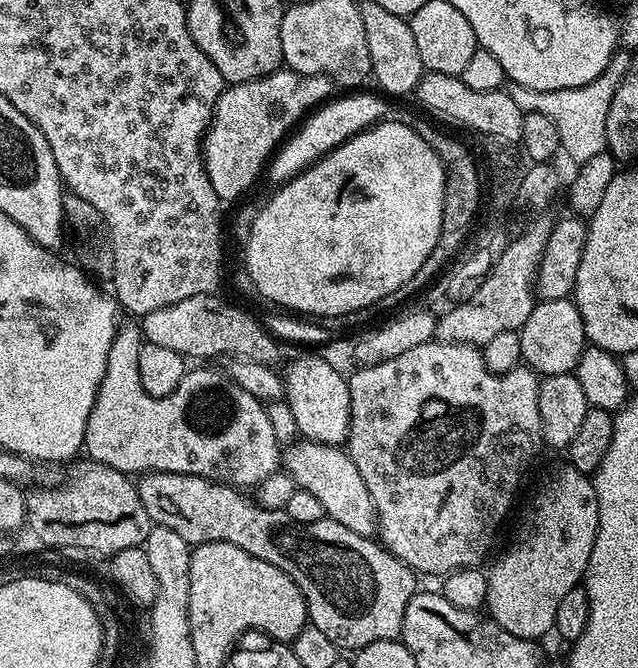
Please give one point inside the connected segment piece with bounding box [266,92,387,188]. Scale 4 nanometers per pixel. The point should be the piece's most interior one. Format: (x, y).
(331, 124)

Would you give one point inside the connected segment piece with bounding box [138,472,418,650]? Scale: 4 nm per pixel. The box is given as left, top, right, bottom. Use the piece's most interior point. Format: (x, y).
(357, 592)

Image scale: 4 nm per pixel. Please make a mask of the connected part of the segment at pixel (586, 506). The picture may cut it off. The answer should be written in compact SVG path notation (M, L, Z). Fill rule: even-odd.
M561 463L560 472L556 472L544 484L544 489L536 496L536 505L532 508L532 513L528 516L528 524L524 524L520 528L520 533L516 536L516 541L501 554L496 560L493 568L487 569L488 573L488 602L486 612L490 619L498 626L502 626L502 630L510 630L510 634L514 634L518 638L526 638L527 640L539 641L540 636L544 636L547 632L551 633L556 626L556 615L558 614L558 605L561 604L562 598L566 598L566 594L570 594L570 590L581 587L584 579L584 571L590 562L590 550L594 550L594 538L598 534L598 494L596 493L596 485L585 473L579 472L573 468L571 464Z

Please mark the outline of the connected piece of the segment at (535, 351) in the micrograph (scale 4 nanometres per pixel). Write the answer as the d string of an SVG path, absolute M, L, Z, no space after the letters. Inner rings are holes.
M575 299L540 300L533 303L530 318L520 327L521 361L541 377L575 373L586 341L582 316L578 314Z

